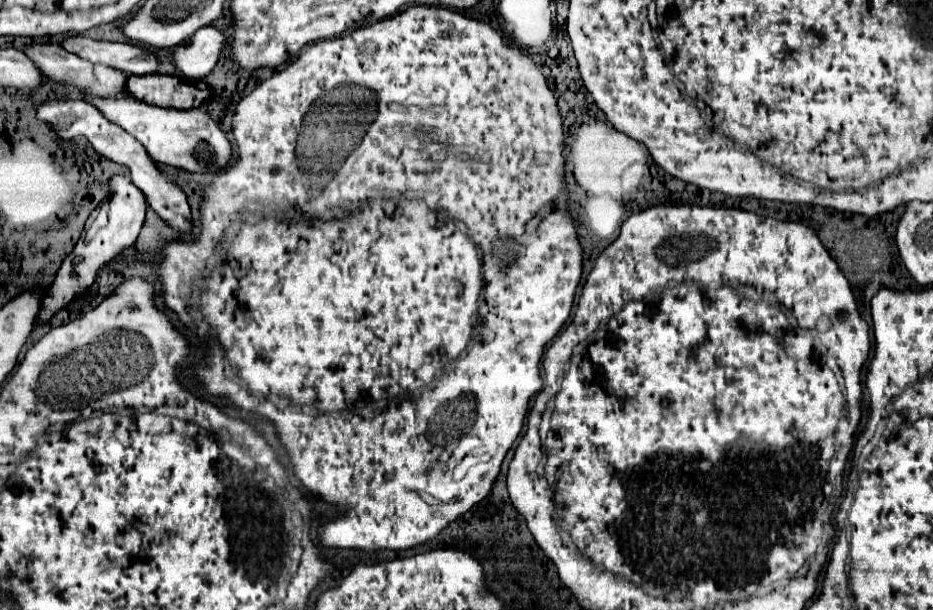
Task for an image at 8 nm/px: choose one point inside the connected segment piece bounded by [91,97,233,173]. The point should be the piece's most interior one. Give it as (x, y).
(175, 137)

